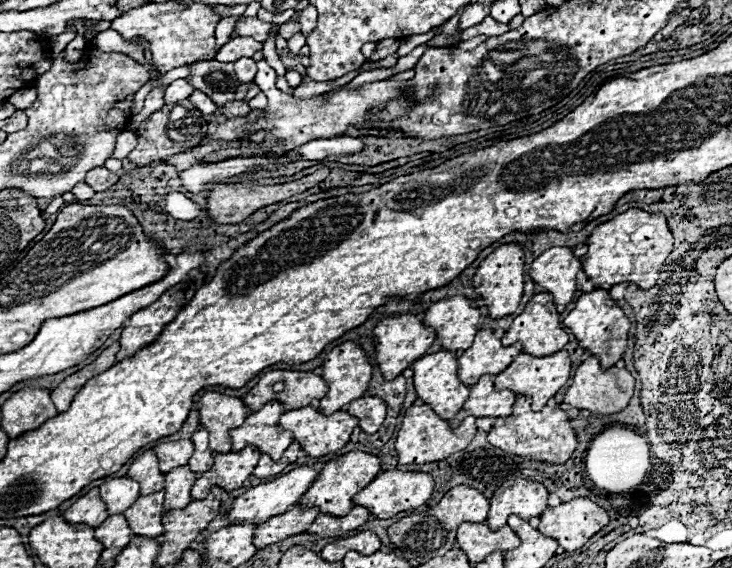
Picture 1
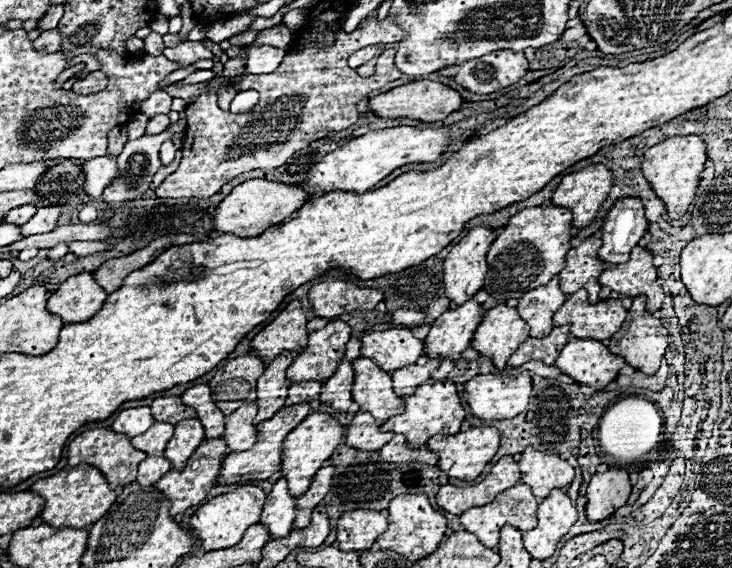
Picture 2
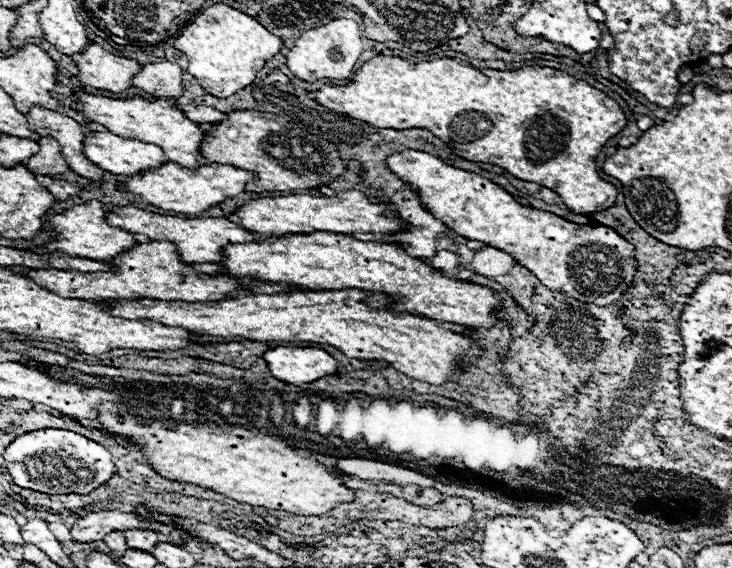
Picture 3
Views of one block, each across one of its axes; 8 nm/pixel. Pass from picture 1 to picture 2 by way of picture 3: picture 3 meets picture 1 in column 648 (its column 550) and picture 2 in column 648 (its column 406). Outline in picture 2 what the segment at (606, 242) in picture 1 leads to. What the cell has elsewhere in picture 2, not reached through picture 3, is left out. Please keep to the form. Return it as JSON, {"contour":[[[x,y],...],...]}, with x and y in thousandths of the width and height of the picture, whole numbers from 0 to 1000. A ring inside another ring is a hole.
{"contour":[[[954,239],[913,243],[885,261],[883,271],[877,275],[877,285],[874,285],[877,306],[888,320],[896,345],[907,356],[915,387],[929,387],[937,377],[943,356],[948,352],[951,331],[956,324],[956,303],[962,299],[962,285],[964,285],[964,261]]]}

